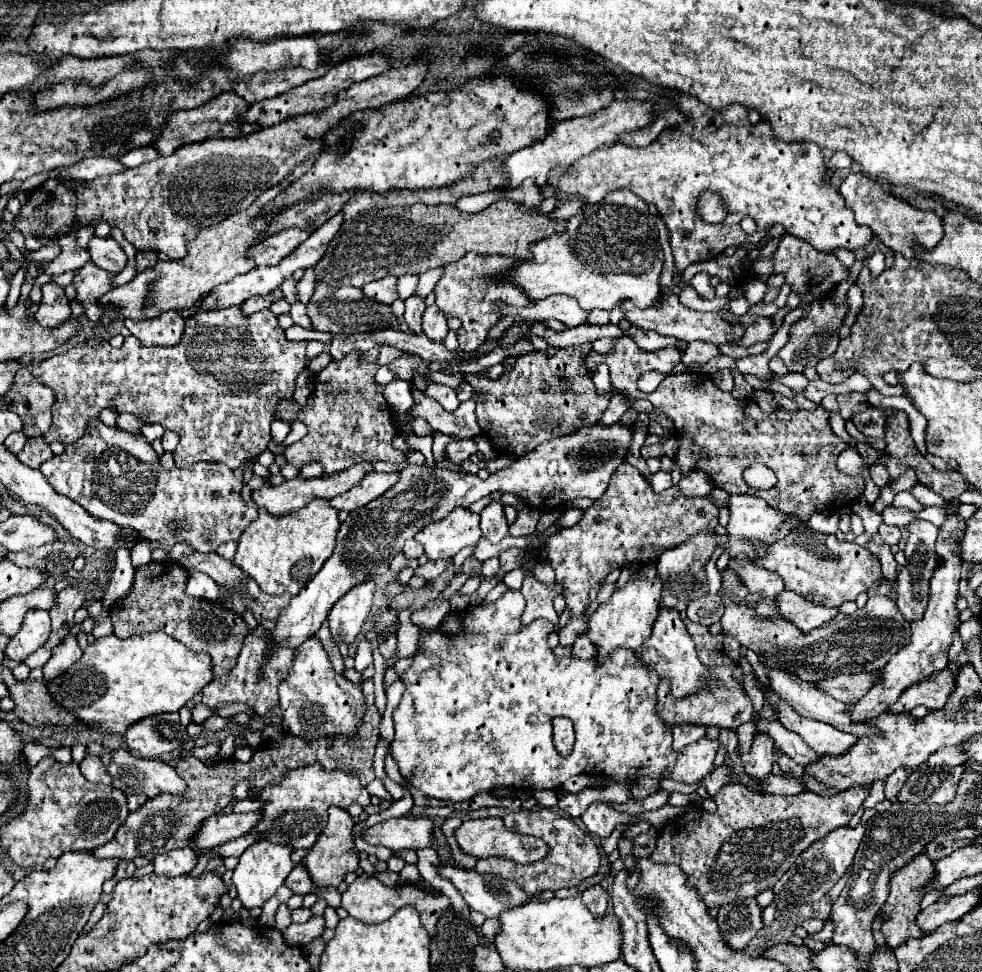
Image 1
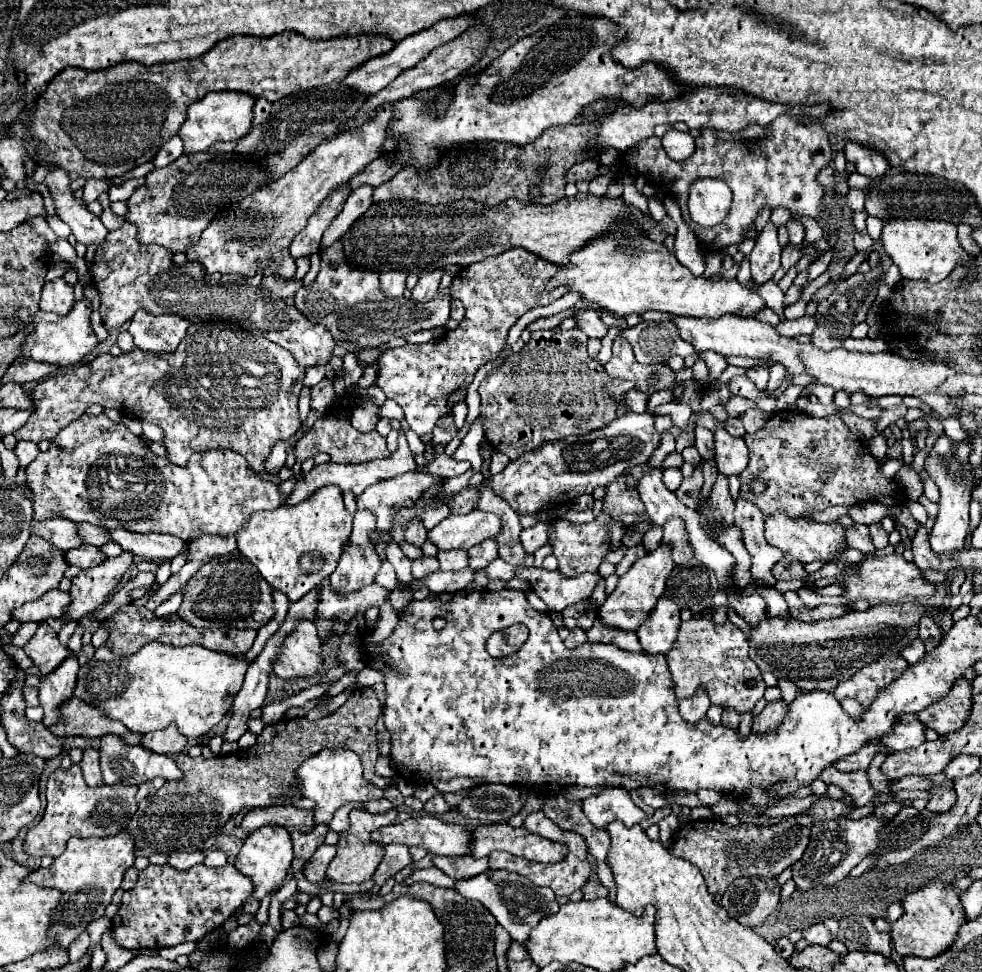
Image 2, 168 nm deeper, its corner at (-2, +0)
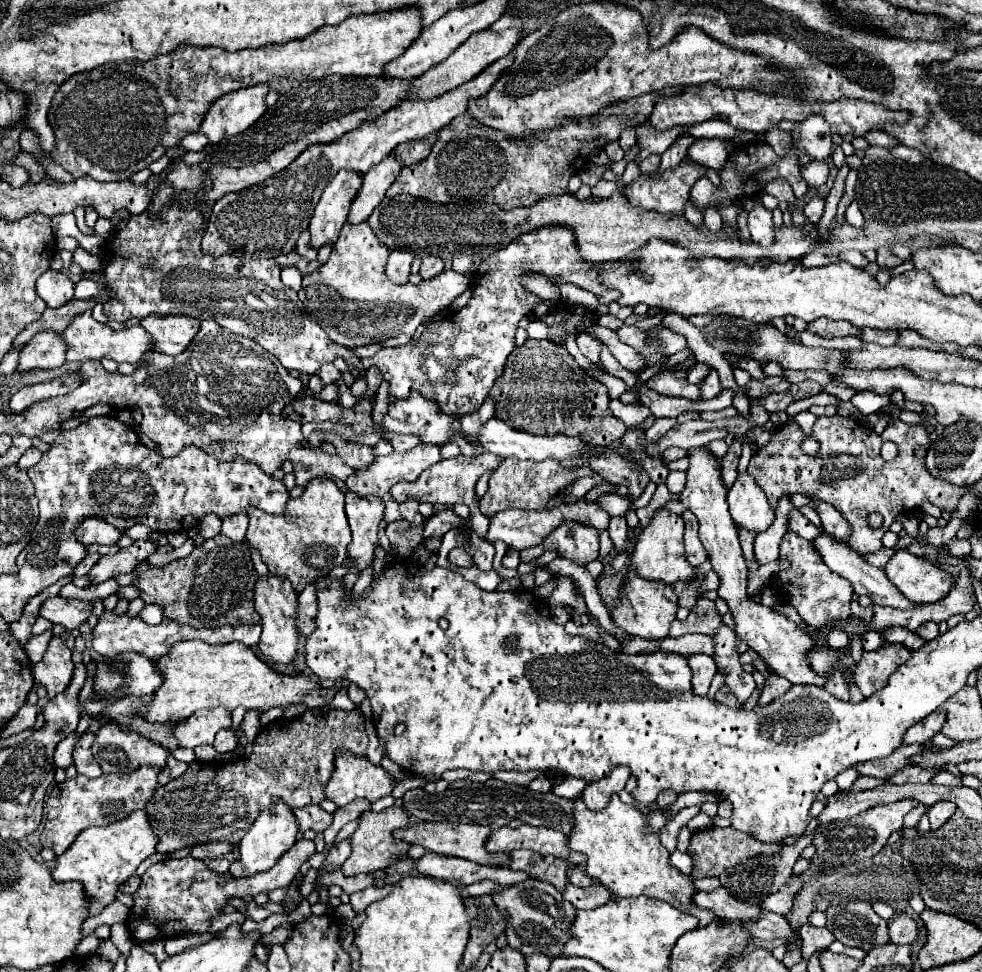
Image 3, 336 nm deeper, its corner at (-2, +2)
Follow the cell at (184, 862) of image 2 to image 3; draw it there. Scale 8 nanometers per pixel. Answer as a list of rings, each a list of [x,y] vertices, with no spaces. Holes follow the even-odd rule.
[[[208,843],[208,845],[196,845],[190,851],[192,859],[212,859],[212,857],[224,857],[232,849],[230,843]]]

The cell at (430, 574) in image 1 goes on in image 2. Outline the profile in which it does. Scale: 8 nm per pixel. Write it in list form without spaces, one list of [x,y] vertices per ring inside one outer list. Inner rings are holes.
[[[438,551],[438,561],[442,571],[454,571],[454,569],[464,569],[468,565],[468,555],[466,551]]]

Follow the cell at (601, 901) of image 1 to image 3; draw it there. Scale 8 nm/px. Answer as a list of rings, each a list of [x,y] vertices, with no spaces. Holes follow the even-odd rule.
[[[572,867],[570,869],[570,873],[568,873],[568,879],[570,879],[570,883],[572,885],[576,885],[576,887],[582,887],[582,889],[586,889],[586,887],[590,887],[594,881],[592,881],[592,877],[588,877],[580,867]]]

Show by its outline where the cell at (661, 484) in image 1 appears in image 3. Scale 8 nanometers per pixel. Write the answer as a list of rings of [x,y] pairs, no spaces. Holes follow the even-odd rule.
[[[670,471],[668,479],[666,479],[666,487],[670,489],[670,493],[680,493],[686,485],[686,473],[684,471]]]

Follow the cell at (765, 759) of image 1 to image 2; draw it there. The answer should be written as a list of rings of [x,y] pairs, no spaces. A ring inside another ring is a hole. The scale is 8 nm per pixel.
[[[780,699],[780,701],[766,703],[766,707],[762,709],[762,713],[758,713],[758,715],[754,717],[752,729],[754,729],[754,731],[760,731],[760,733],[776,729],[776,727],[782,723],[782,719],[784,719],[786,707],[788,707],[788,705],[786,705],[782,699]]]

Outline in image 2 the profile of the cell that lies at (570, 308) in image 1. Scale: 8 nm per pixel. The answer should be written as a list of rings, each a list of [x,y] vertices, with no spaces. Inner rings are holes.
[[[580,311],[574,315],[578,319],[578,329],[584,331],[592,339],[604,339],[608,333],[608,327],[600,321],[600,315],[596,311]]]

